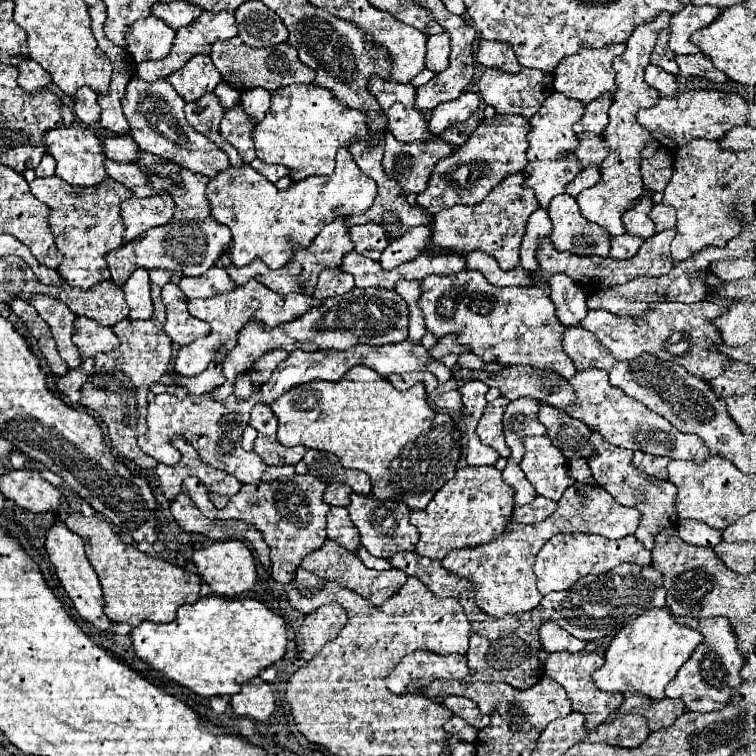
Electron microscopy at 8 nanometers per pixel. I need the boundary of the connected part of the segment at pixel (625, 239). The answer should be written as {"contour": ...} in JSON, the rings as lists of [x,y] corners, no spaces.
{"contour":[[[620,234],[616,238],[612,238],[612,250],[610,250],[610,256],[612,258],[618,258],[618,260],[624,260],[624,258],[632,258],[638,248],[642,246],[642,238],[636,238],[632,234]]]}

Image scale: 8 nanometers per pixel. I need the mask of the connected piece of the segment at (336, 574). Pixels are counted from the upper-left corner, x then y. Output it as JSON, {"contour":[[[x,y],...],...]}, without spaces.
{"contour":[[[330,538],[324,542],[324,546],[320,550],[314,550],[312,554],[308,554],[302,560],[300,568],[314,572],[318,578],[324,578],[324,582],[336,582],[342,588],[348,588],[348,590],[364,596],[374,606],[380,606],[388,598],[392,598],[392,594],[396,594],[396,590],[400,590],[400,586],[408,580],[408,576],[402,570],[396,570],[396,568],[390,568],[390,570],[372,570],[372,568],[366,568],[356,554],[348,552],[336,540],[330,540]]]}

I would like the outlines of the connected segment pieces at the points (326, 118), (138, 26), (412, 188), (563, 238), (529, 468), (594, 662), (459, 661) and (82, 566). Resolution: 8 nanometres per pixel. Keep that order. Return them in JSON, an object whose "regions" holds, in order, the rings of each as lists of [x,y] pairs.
{"regions":[[[[290,84],[274,90],[268,116],[254,128],[256,156],[268,164],[286,166],[292,180],[304,180],[314,174],[332,174],[336,150],[368,138],[368,120],[362,110],[340,106],[340,100],[336,100],[332,92],[316,84]]],[[[148,16],[136,20],[128,32],[128,52],[134,62],[162,60],[170,54],[176,32],[160,18]]],[[[386,132],[386,144],[384,144],[384,158],[382,158],[382,166],[384,166],[384,172],[388,176],[392,176],[400,188],[402,188],[402,194],[408,196],[408,194],[418,194],[418,192],[424,192],[426,186],[428,186],[428,178],[436,166],[436,162],[440,158],[446,158],[448,154],[456,152],[458,146],[448,146],[448,142],[444,142],[442,138],[432,138],[428,142],[400,142],[396,140],[390,132]]],[[[570,194],[552,198],[548,214],[554,226],[550,242],[556,246],[556,250],[566,250],[578,256],[608,256],[612,236],[608,230],[588,222],[580,214],[576,198]]],[[[548,436],[526,438],[524,446],[526,454],[520,468],[528,482],[534,486],[536,494],[558,502],[564,490],[576,482],[568,476],[568,460],[556,450],[556,446],[552,446]]],[[[582,650],[582,652],[576,652],[576,654],[570,654],[570,652],[554,652],[554,654],[548,656],[546,666],[544,666],[546,676],[550,676],[558,684],[562,684],[562,688],[568,692],[568,698],[572,700],[572,710],[580,712],[586,718],[588,726],[598,726],[614,710],[618,710],[622,706],[622,702],[624,702],[624,696],[612,696],[608,692],[596,690],[596,684],[592,682],[592,672],[596,672],[602,664],[604,664],[604,658],[600,654]]],[[[418,650],[402,658],[396,670],[386,678],[388,690],[394,694],[402,694],[402,690],[414,682],[432,682],[434,678],[444,680],[464,680],[468,674],[468,662],[464,654],[432,654],[430,650]]],[[[54,522],[48,530],[46,530],[46,552],[50,556],[50,562],[56,568],[56,574],[64,586],[64,590],[68,592],[68,596],[74,602],[74,608],[78,610],[78,614],[86,620],[92,622],[98,630],[108,630],[110,620],[108,616],[102,612],[104,606],[104,598],[102,598],[102,590],[98,584],[98,576],[94,572],[94,568],[90,566],[86,554],[84,554],[84,542],[80,540],[78,534],[74,534],[72,530],[68,530],[68,526],[64,526],[64,522]]]]}

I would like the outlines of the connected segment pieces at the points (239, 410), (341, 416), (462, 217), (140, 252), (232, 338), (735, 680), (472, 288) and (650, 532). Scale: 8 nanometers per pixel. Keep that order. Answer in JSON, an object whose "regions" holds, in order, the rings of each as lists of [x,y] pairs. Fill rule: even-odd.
{"regions":[[[[172,394],[154,396],[154,400],[148,404],[148,432],[138,438],[138,446],[142,452],[156,458],[158,462],[174,466],[180,460],[180,452],[172,446],[172,438],[184,436],[186,442],[196,448],[202,462],[236,476],[242,484],[256,484],[262,480],[266,466],[264,462],[260,462],[260,456],[256,452],[246,452],[242,448],[242,432],[248,426],[250,410],[256,400],[258,398],[240,400],[234,394],[228,396],[224,402],[210,400],[208,394],[186,396],[184,400],[178,400]]],[[[368,366],[352,368],[338,382],[314,380],[300,384],[282,394],[272,404],[272,412],[278,416],[278,438],[284,446],[302,444],[306,448],[332,452],[346,468],[356,468],[370,476],[372,496],[378,500],[400,500],[412,510],[426,508],[434,494],[456,474],[456,464],[462,454],[462,432],[448,414],[440,414],[428,406],[422,382],[406,392],[398,392],[386,378],[372,372]]],[[[516,172],[506,176],[500,186],[496,186],[480,204],[476,206],[452,206],[434,216],[432,242],[456,254],[468,254],[482,250],[496,258],[502,270],[514,270],[520,262],[520,244],[526,232],[528,216],[538,208],[534,190],[524,188],[524,174]]],[[[212,216],[206,220],[190,220],[190,222],[168,222],[164,226],[154,226],[152,230],[146,230],[142,238],[136,242],[126,242],[124,246],[110,250],[104,260],[108,262],[112,280],[122,286],[130,278],[130,274],[136,268],[146,268],[146,270],[170,270],[178,272],[182,276],[200,276],[204,274],[220,254],[224,254],[230,248],[232,234],[228,226],[220,226]]],[[[248,280],[244,286],[236,286],[236,290],[230,290],[228,294],[204,298],[204,300],[188,300],[188,312],[200,320],[206,320],[210,324],[210,334],[206,338],[200,338],[192,342],[190,346],[184,346],[178,350],[178,364],[174,362],[174,370],[182,376],[198,376],[202,374],[210,362],[224,362],[224,356],[234,350],[238,332],[248,322],[260,322],[268,326],[280,326],[294,318],[300,318],[306,310],[312,306],[320,306],[320,300],[306,296],[306,294],[276,294],[274,290],[268,290],[264,284],[256,280]]],[[[722,616],[716,618],[704,618],[696,620],[696,630],[702,632],[704,640],[696,646],[688,662],[678,670],[674,680],[666,686],[668,698],[680,698],[686,706],[686,710],[692,712],[714,712],[734,698],[736,690],[744,684],[744,678],[740,678],[740,670],[744,664],[744,656],[738,650],[738,638],[730,626],[728,620]]],[[[464,270],[456,276],[428,276],[422,282],[418,306],[426,320],[426,328],[436,338],[456,334],[458,342],[470,346],[486,364],[530,364],[534,368],[550,368],[564,378],[576,374],[574,362],[562,348],[562,334],[566,328],[556,318],[548,284],[500,288],[490,284],[484,274],[476,270]]],[[[590,428],[590,446],[594,450],[592,458],[588,458],[588,464],[592,468],[592,476],[596,478],[596,484],[600,484],[604,490],[616,498],[616,502],[640,510],[642,518],[638,524],[638,530],[634,536],[648,548],[654,548],[654,538],[660,530],[676,524],[676,512],[674,512],[674,500],[676,500],[676,486],[668,480],[648,478],[648,474],[642,474],[632,466],[632,450],[624,450],[618,446],[612,446],[610,442],[604,442],[602,434],[598,430]]]]}

